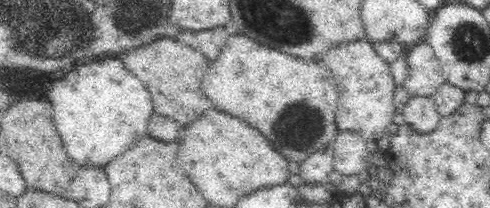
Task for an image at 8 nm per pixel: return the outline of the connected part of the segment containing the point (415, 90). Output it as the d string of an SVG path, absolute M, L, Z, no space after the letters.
M425 39L406 48L405 62L407 72L402 86L410 97L429 98L446 82L443 66Z

